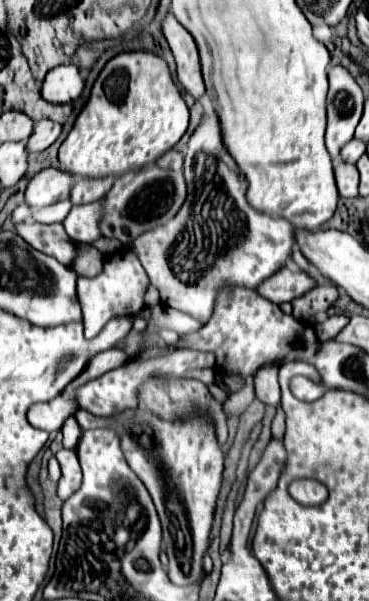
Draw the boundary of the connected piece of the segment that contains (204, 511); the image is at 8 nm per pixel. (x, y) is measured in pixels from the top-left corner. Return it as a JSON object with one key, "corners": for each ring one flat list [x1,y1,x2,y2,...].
{"corners":[[79,409,75,419,85,431,111,425,119,433,127,463,145,483,157,507,163,525,165,553,169,557,169,579,175,585,193,585,201,581,203,555,209,547,209,535,223,483,223,453,217,445,211,423,207,419,169,423,141,409,129,409,113,421]]}

